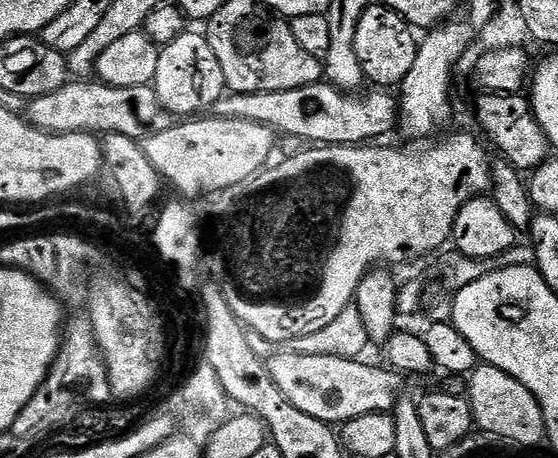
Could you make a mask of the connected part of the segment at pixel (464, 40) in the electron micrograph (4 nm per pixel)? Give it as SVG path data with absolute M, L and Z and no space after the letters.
M458 19L428 30L424 39L422 36L413 69L405 73L398 88L397 127L411 138L408 140L423 141L434 136L443 119L451 115L451 67L458 65L459 58L470 49L475 39L474 29L465 20Z

